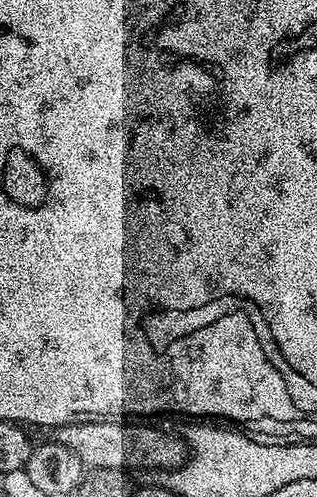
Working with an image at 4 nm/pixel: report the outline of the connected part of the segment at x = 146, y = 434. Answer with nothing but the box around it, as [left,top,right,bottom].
[53,420,188,472]

